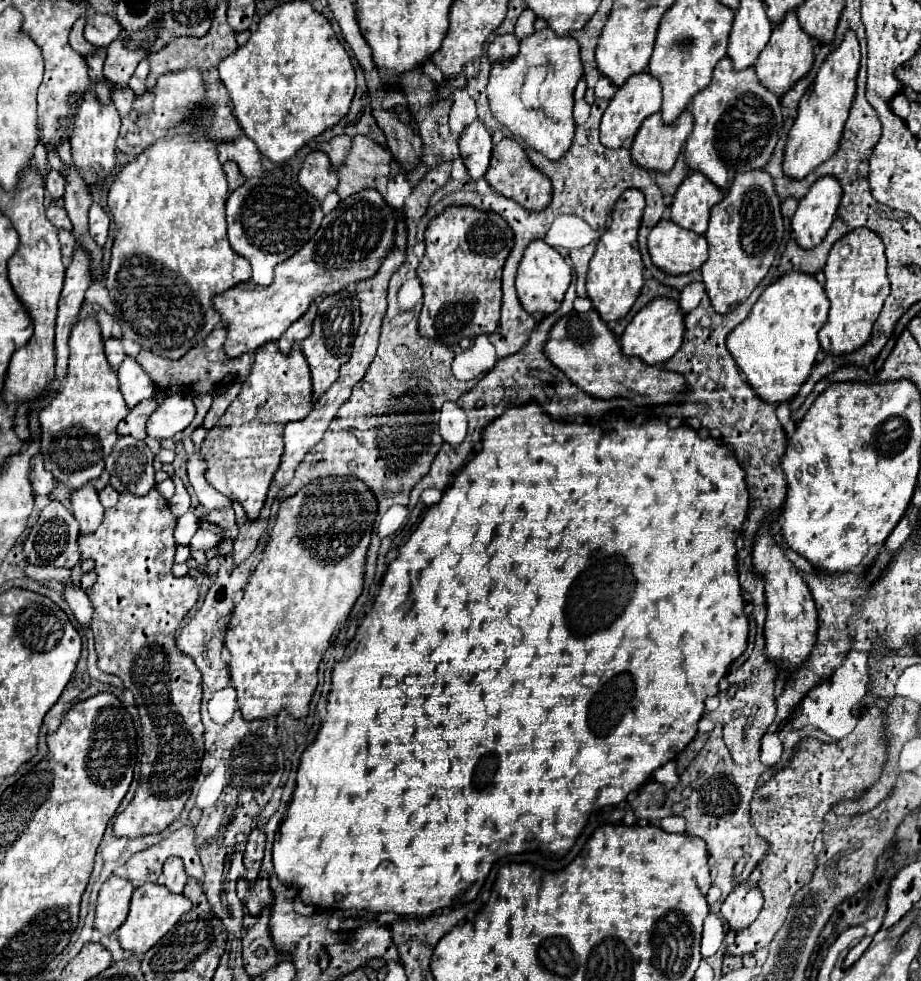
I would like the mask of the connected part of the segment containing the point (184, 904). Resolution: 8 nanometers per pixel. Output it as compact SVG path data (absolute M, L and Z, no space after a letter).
M145 884L133 892L131 898L131 910L127 920L117 930L117 938L123 950L129 950L133 954L145 954L153 944L157 944L177 922L179 918L189 912L191 902L183 894L173 894L165 886L159 884Z

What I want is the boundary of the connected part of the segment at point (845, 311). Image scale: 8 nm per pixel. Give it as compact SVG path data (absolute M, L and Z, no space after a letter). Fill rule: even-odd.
M857 228L845 234L833 248L825 264L825 292L831 302L829 320L819 330L819 342L825 354L849 354L865 344L871 336L873 324L883 308L885 298L889 296L889 280L885 274L885 246L881 238L867 230ZM841 246L849 246L851 252L847 258L839 254Z

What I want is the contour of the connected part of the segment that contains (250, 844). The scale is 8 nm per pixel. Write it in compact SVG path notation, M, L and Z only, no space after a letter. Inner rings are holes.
M253 828L249 838L247 838L247 848L243 854L243 864L245 864L245 878L249 882L253 882L259 874L261 868L261 860L263 860L263 850L265 850L265 834L261 828Z

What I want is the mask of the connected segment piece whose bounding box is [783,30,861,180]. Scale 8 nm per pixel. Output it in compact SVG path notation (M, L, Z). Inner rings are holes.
M847 30L845 40L837 50L833 50L823 62L813 88L799 102L797 118L789 130L783 156L783 172L793 180L803 180L819 164L831 158L839 150L843 136L843 126L849 116L849 108L855 96L855 80L859 72L859 42L851 30Z

